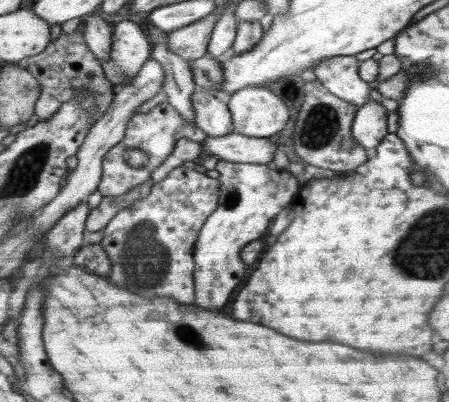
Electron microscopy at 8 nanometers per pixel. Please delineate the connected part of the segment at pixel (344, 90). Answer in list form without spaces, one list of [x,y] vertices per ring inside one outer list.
[[[354,56],[331,58],[312,69],[317,81],[330,93],[359,108],[370,99],[373,86],[358,75],[359,62]]]

